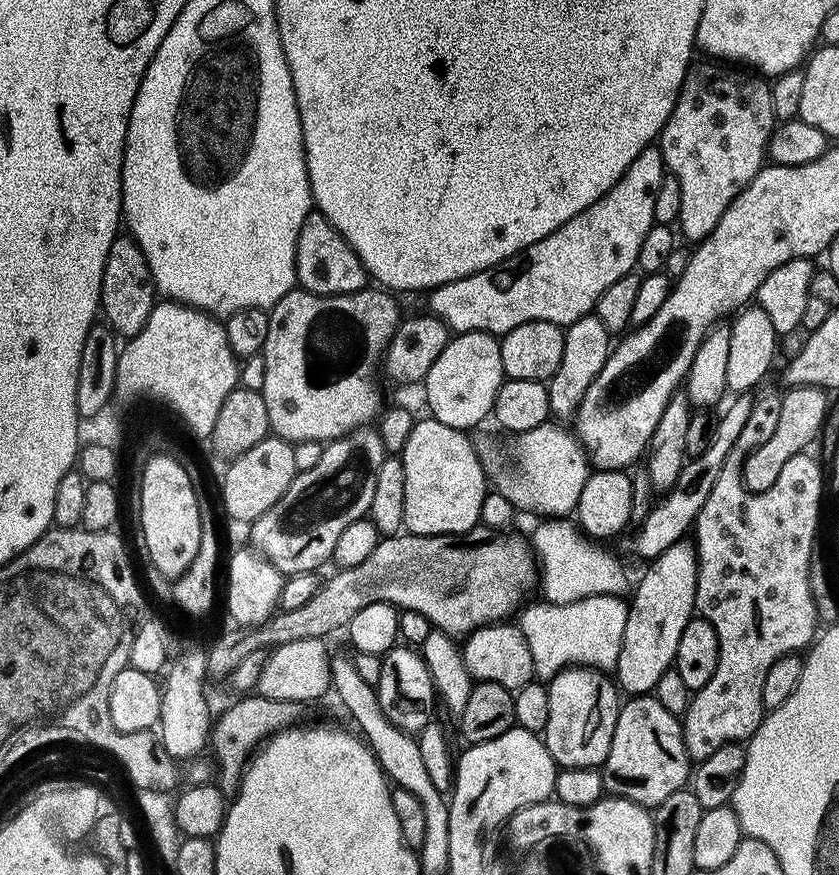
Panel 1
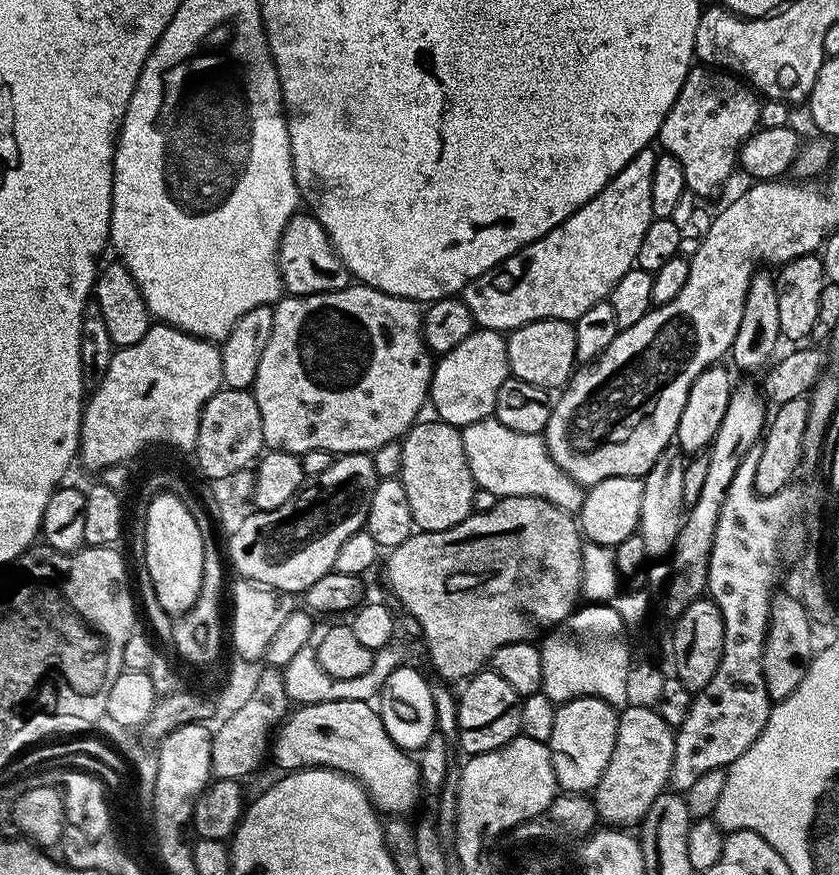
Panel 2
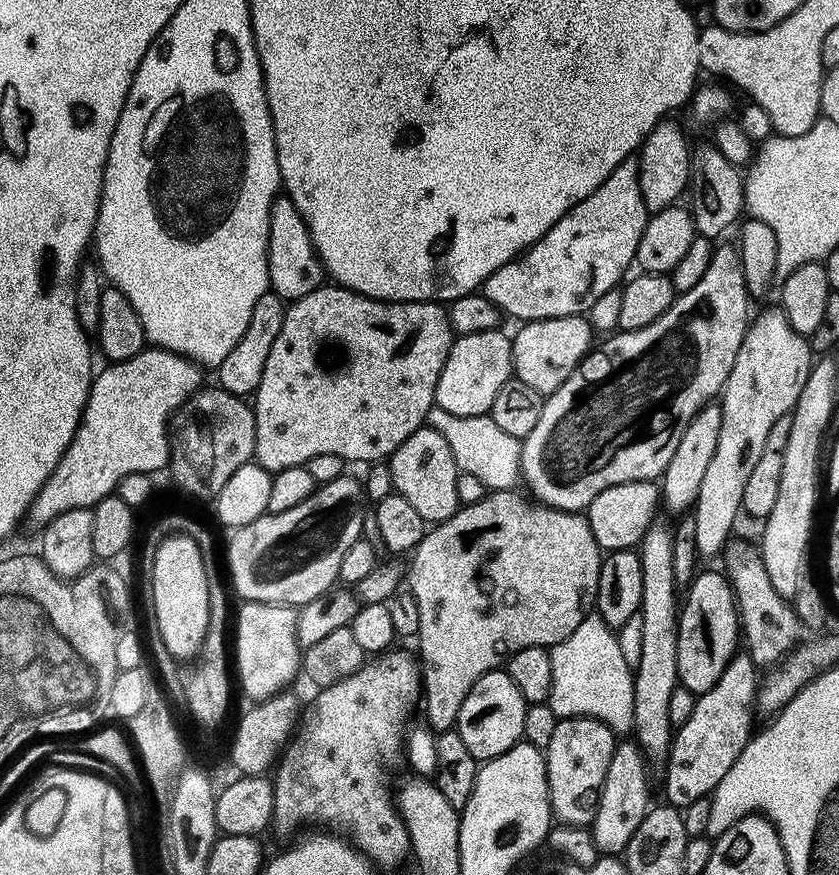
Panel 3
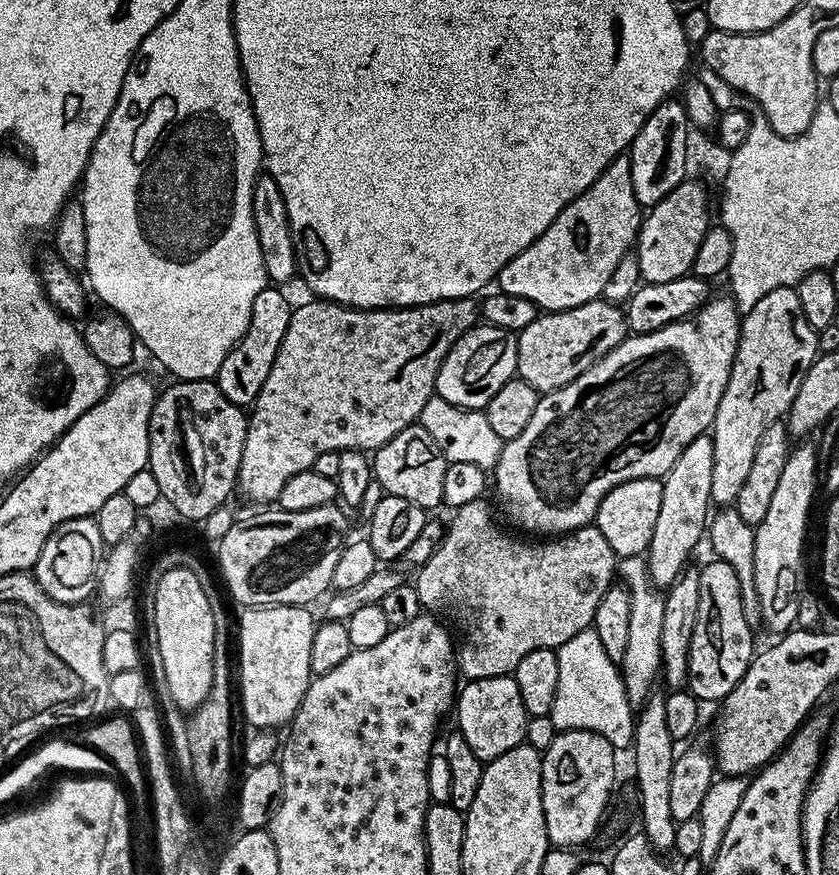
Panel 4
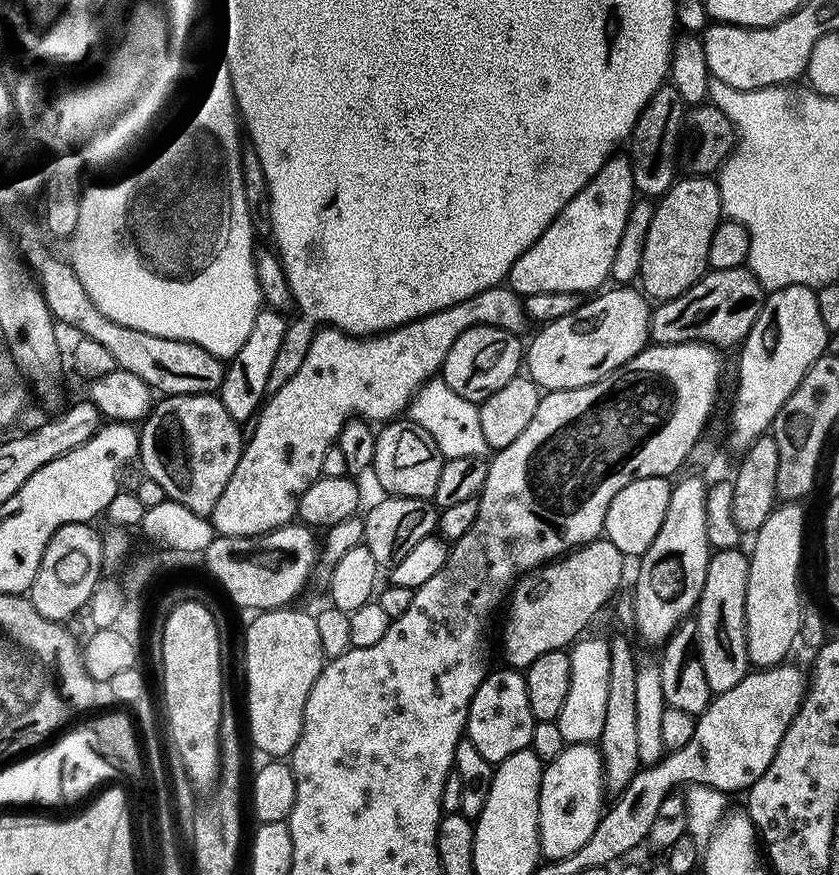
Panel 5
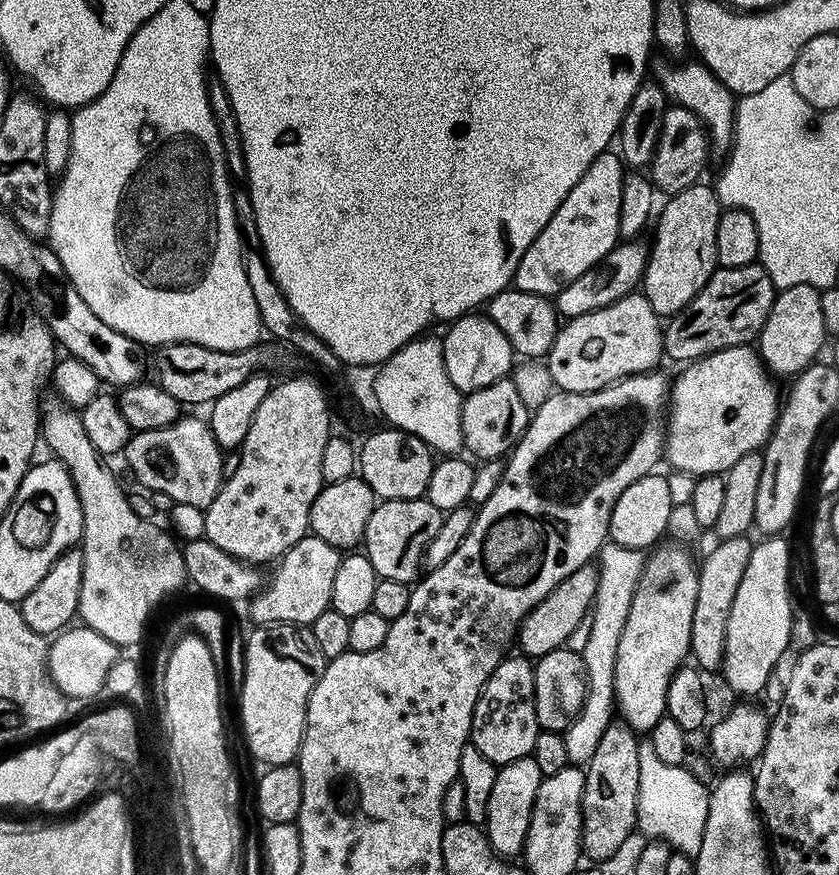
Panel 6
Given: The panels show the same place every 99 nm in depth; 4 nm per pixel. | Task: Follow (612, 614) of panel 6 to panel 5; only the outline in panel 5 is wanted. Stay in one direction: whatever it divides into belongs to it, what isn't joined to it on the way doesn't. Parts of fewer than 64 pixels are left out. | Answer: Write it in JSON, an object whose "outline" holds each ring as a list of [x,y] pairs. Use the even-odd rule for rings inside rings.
{"outline":[[[591,636],[577,640],[568,652],[570,688],[566,694],[566,702],[562,702],[562,710],[555,719],[558,730],[562,730],[565,745],[595,745],[606,722],[606,698],[610,686],[610,650],[607,639],[599,640],[598,637]]]}

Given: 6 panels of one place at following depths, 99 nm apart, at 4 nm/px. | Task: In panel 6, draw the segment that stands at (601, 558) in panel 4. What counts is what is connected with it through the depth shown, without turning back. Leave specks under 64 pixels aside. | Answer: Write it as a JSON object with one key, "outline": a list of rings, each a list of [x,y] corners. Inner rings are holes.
{"outline":[[[591,563],[582,565],[574,574],[570,574],[561,582],[533,612],[528,613],[518,633],[518,648],[525,657],[539,658],[550,654],[550,650],[563,648],[568,640],[585,623],[596,603],[596,587],[598,586],[599,571]]]}

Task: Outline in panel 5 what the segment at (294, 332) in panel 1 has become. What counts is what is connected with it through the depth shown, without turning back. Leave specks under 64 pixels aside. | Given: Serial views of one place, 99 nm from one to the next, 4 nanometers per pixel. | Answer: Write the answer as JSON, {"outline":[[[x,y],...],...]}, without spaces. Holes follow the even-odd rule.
{"outline":[[[497,286],[466,298],[466,302],[446,306],[446,310],[426,314],[400,328],[393,328],[391,332],[374,336],[349,336],[331,326],[321,327],[321,332],[309,342],[296,373],[276,393],[273,391],[265,399],[255,417],[256,429],[252,437],[247,437],[238,466],[234,466],[234,474],[230,474],[230,482],[226,482],[226,490],[222,490],[222,498],[218,498],[212,511],[210,521],[215,531],[222,536],[262,536],[281,528],[283,524],[293,523],[297,515],[294,498],[300,497],[315,480],[320,479],[322,458],[326,458],[326,450],[337,443],[350,414],[367,422],[397,419],[426,381],[441,371],[446,354],[450,354],[450,346],[454,346],[458,337],[466,330],[483,324],[520,334],[526,325],[521,297],[507,286]]]}

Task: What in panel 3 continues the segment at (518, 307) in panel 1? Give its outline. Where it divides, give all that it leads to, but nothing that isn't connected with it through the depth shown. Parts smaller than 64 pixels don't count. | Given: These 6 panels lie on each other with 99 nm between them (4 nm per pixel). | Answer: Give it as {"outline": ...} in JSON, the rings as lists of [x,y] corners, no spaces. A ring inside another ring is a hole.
{"outline":[[[629,158],[627,160],[623,160],[622,163],[620,163],[618,167],[612,171],[610,178],[606,178],[606,182],[602,182],[602,186],[598,186],[598,190],[594,190],[594,194],[590,194],[586,198],[582,198],[582,202],[578,202],[563,216],[563,218],[561,218],[558,222],[554,222],[552,229],[548,231],[541,240],[531,244],[525,252],[521,252],[519,256],[515,256],[513,260],[506,262],[498,270],[494,270],[494,274],[490,274],[490,278],[482,286],[482,294],[490,302],[494,302],[494,306],[500,309],[501,313],[503,313],[505,317],[513,316],[514,319],[520,320],[516,322],[549,320],[550,318],[579,316],[587,313],[588,308],[590,306],[594,306],[594,302],[598,302],[598,298],[602,298],[602,294],[606,294],[606,290],[617,287],[617,285],[625,279],[624,271],[626,271],[630,266],[633,267],[636,258],[636,251],[638,250],[638,242],[642,238],[642,230],[648,224],[649,215],[648,207],[644,205],[642,190],[640,189],[639,159]]]}

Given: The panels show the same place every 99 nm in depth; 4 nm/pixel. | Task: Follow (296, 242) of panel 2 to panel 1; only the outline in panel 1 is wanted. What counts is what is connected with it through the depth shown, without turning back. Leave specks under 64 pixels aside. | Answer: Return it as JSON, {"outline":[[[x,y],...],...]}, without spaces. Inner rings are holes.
{"outline":[[[315,210],[308,213],[306,222],[302,222],[302,230],[298,230],[296,282],[303,291],[319,296],[350,294],[369,287],[370,284],[364,263],[358,254],[354,254],[350,242],[346,242],[339,230],[321,212]]]}

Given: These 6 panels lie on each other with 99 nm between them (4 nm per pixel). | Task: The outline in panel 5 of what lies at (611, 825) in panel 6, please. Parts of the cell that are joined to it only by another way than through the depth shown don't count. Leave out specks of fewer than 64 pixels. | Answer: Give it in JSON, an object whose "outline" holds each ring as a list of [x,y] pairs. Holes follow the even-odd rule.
{"outline":[[[624,636],[608,640],[610,650],[610,686],[606,698],[606,722],[598,741],[600,757],[604,760],[604,786],[609,793],[624,791],[637,769],[641,767],[637,747],[637,727],[635,725],[635,676],[638,657],[632,653],[632,644]]]}

